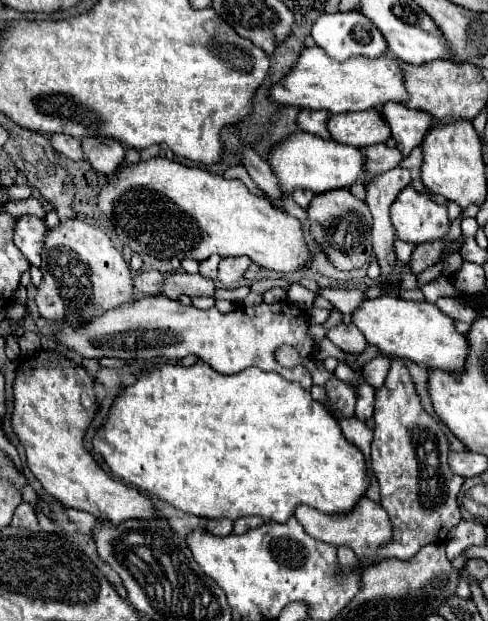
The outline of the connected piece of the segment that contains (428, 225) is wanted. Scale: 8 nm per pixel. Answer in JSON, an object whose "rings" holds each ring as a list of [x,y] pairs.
{"rings":[[[413,186],[401,190],[401,194],[393,200],[391,222],[397,238],[413,244],[445,238],[451,226],[447,206],[431,202],[427,194],[419,194]]]}

